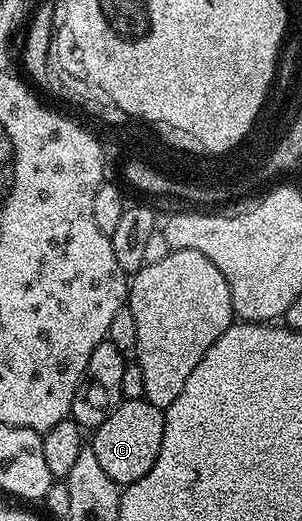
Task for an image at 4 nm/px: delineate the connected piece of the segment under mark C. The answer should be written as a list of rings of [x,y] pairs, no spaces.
[[[145,399],[140,401],[123,400],[122,404],[100,423],[100,427],[93,430],[92,447],[96,451],[96,459],[100,459],[100,467],[104,467],[108,479],[112,479],[120,487],[125,487],[136,483],[136,479],[144,479],[148,471],[152,471],[152,463],[156,463],[156,455],[160,455],[160,443],[164,439],[164,423],[166,414],[163,410],[158,409],[151,401]]]

